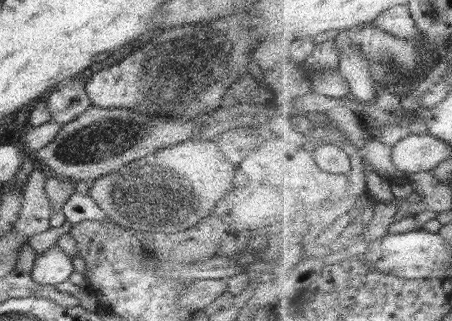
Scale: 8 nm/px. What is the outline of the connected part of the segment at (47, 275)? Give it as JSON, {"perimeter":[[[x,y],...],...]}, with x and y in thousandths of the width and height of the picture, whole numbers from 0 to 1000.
{"perimeter":[[[115,763],[82,794],[71,835],[71,869],[84,882],[124,888],[146,879],[159,847],[164,847],[159,801],[144,791],[128,763]]]}

